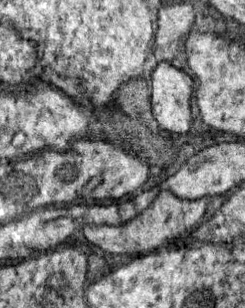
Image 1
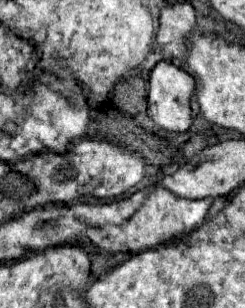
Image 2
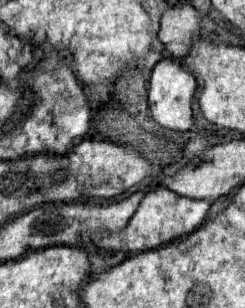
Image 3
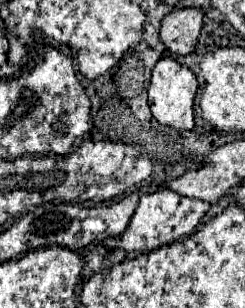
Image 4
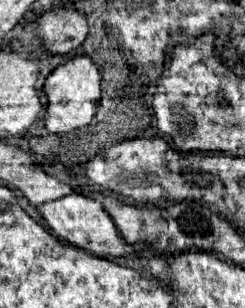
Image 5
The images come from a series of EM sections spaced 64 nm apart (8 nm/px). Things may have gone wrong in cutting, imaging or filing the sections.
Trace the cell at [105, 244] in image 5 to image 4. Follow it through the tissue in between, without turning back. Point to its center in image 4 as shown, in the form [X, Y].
[161, 218]

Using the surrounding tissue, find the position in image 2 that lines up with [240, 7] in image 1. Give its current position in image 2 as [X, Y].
[239, 8]

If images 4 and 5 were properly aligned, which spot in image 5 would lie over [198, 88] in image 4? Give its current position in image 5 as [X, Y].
[43, 90]

